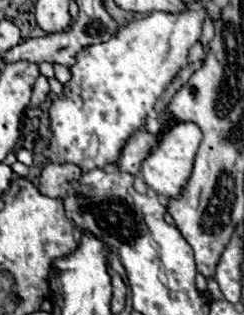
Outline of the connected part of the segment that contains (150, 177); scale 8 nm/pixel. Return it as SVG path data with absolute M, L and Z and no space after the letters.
M171 123L169 131L161 135L159 139L159 147L151 151L143 163L141 173L143 173L143 181L147 183L147 187L153 189L157 195L181 197L187 185L187 179L189 179L189 173L193 169L193 159L199 149L201 137L203 137L201 129L195 123Z

